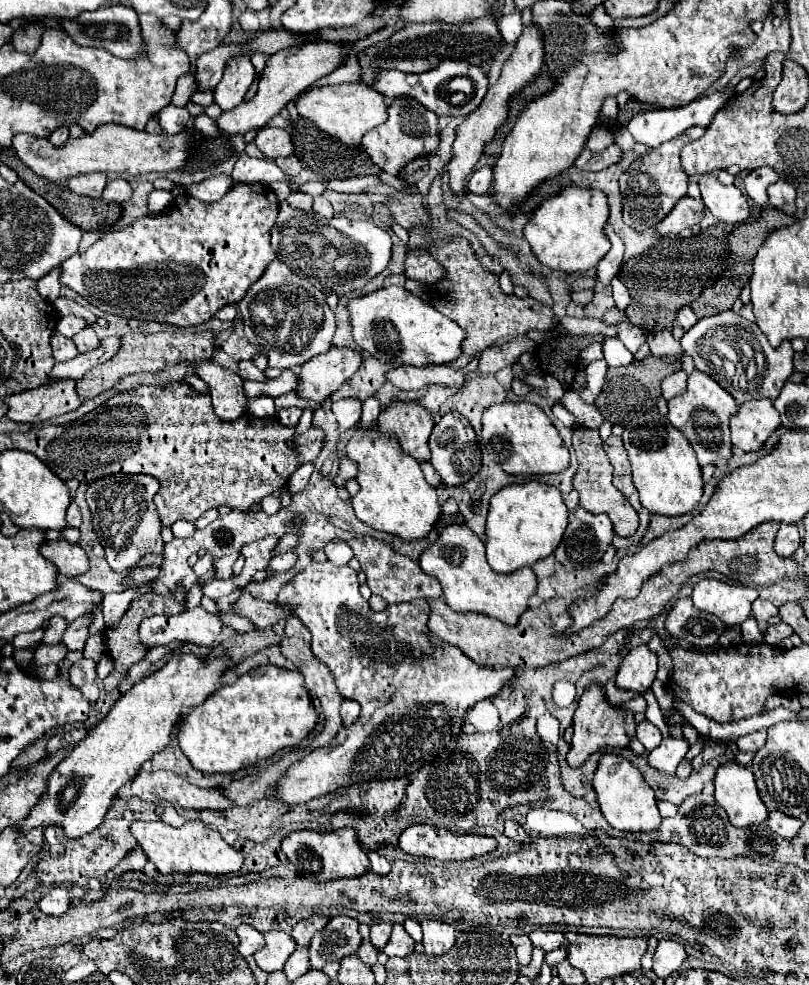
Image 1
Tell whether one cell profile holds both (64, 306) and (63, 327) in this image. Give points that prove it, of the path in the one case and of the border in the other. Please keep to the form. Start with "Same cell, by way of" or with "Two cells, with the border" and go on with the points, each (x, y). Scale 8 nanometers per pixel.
Two cells, with the border (60, 316), (68, 316), (68, 314), (71, 314), (80, 317), (81, 319), (84, 319), (86, 322), (88, 322), (88, 326)

